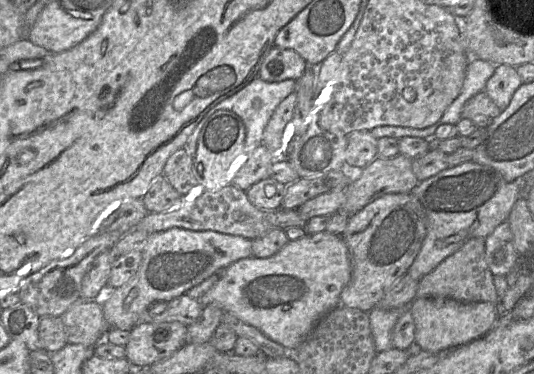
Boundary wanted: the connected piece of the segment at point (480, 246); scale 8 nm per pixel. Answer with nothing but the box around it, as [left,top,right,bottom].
[416,238,499,302]

